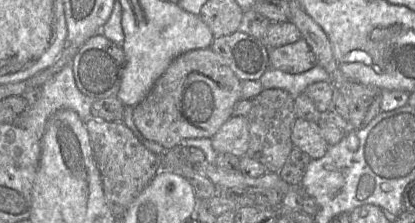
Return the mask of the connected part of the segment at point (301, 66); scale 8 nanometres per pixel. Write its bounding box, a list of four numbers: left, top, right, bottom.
[269,39,317,74]

